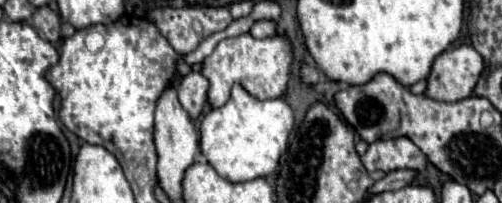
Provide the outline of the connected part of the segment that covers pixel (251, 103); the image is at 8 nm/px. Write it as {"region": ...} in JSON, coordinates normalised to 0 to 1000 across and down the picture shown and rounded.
{"region":[[[464,419],[460,438],[460,478],[456,498],[436,527],[436,537],[420,537],[396,626],[400,655],[400,754],[412,773],[416,813],[452,892],[460,901],[476,901],[476,892],[496,892],[496,882],[512,882],[512,872],[532,872],[552,833],[556,773],[560,754],[572,734],[572,695],[576,695],[576,655],[584,635],[584,547],[572,517],[568,488],[508,488],[504,468],[496,468],[480,419]]]}

